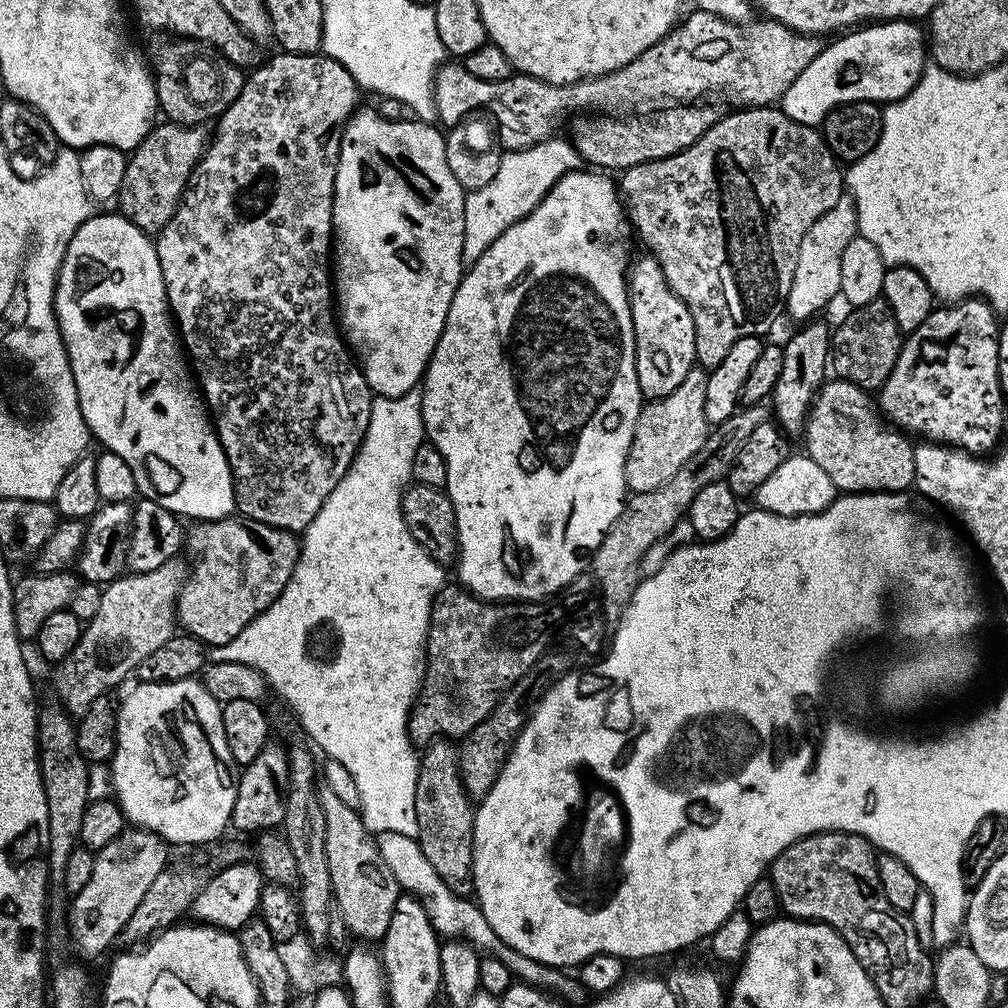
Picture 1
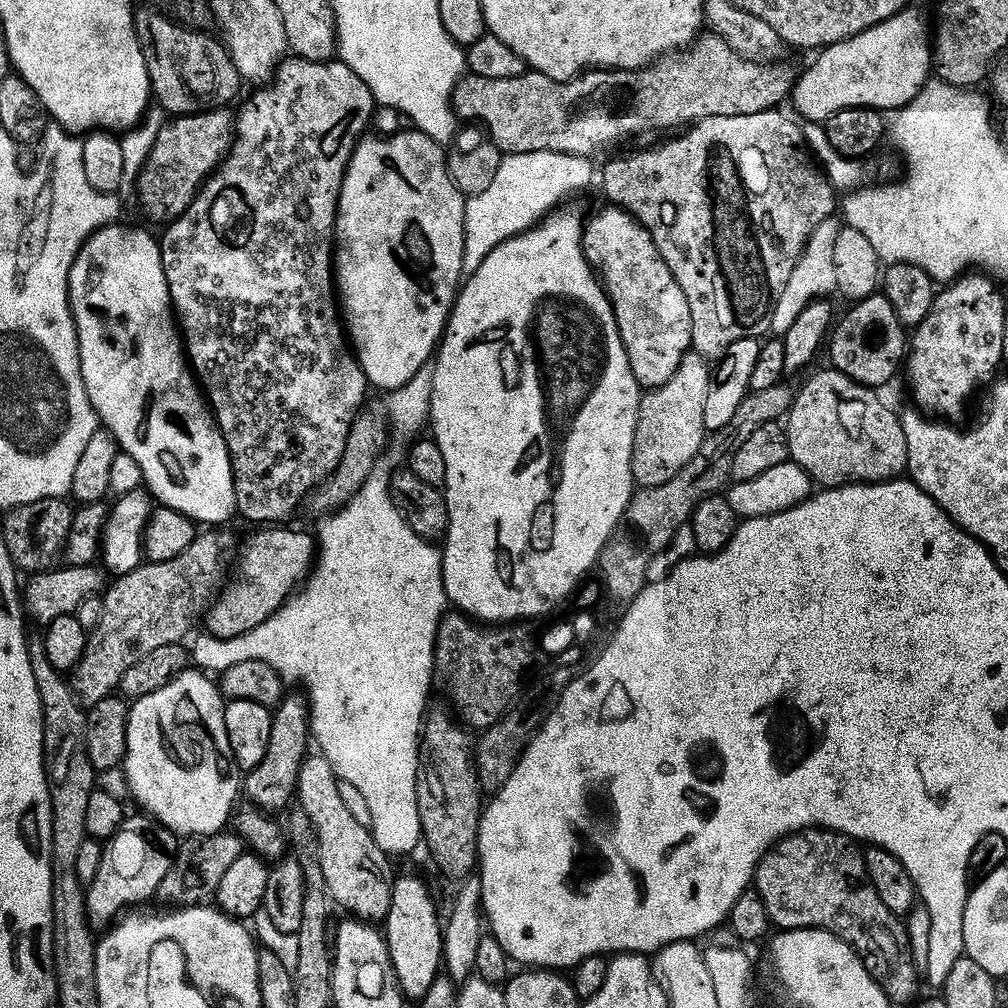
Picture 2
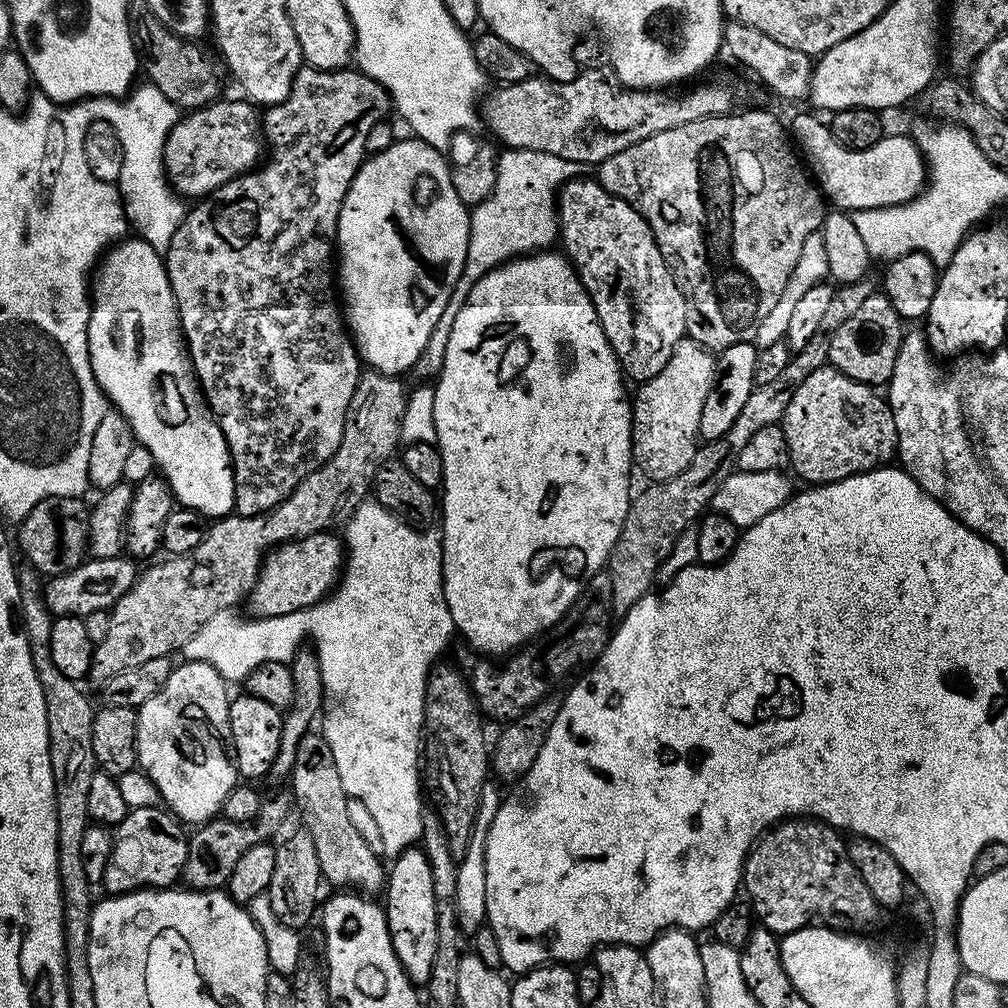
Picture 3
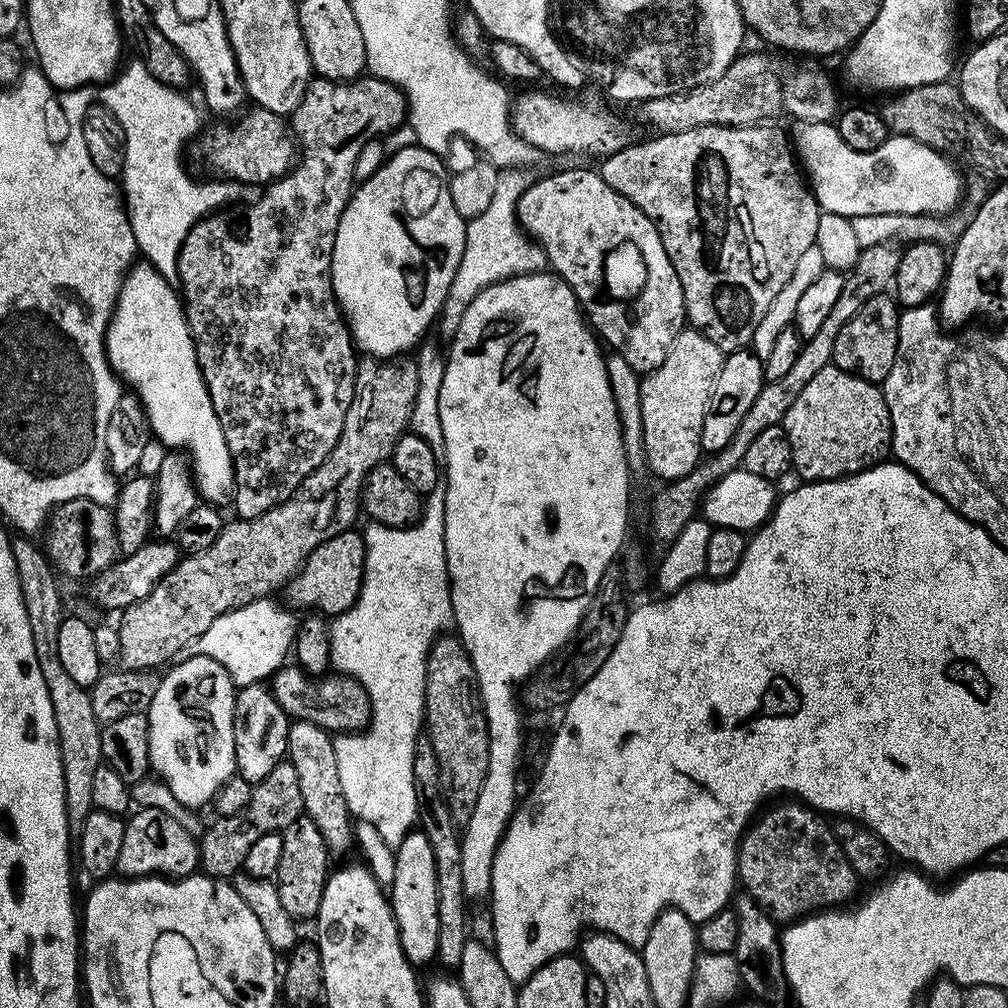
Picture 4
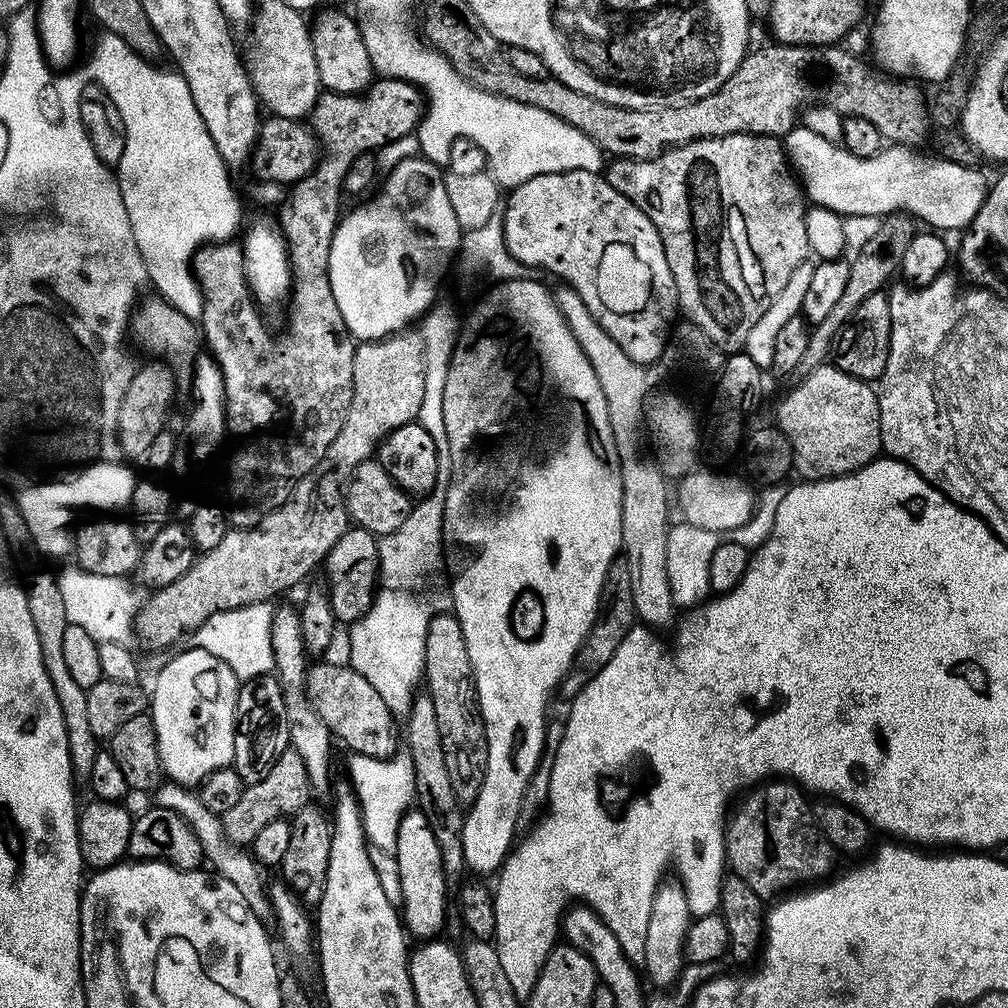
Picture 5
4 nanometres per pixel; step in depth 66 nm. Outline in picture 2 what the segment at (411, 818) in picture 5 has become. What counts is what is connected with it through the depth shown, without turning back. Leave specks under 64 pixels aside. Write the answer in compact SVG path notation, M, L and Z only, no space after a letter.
M397 875L392 882L392 905L382 921L388 942L388 953L400 991L409 1001L419 1002L430 990L430 982L442 968L444 937L441 917L436 917L436 904L428 888L414 876Z

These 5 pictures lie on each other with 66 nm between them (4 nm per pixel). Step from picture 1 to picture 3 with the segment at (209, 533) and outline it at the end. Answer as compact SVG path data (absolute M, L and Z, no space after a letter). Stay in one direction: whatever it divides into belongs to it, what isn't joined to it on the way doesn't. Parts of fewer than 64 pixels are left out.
M329 530L326 532L315 532L309 536L302 536L299 540L287 540L285 544L273 547L271 551L265 555L261 565L260 565L260 575L256 578L256 585L252 588L251 592L248 593L246 597L246 605L253 617L263 618L266 616L281 616L282 614L290 614L291 612L297 612L303 608L309 608L311 604L317 604L319 600L324 599L325 596L329 595L333 591L334 585L339 581L342 575L342 565L346 559L346 548L342 543L341 537L337 535L335 531Z

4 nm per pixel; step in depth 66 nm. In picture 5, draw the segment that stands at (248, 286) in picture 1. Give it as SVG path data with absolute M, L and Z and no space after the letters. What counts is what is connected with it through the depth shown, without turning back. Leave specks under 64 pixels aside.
M380 78L369 87L367 92L357 95L338 94L337 92L321 91L320 97L316 100L316 105L312 107L310 117L310 127L316 134L320 142L320 163L309 176L302 178L298 183L291 185L286 199L278 208L280 220L278 227L284 233L284 243L288 246L288 260L292 263L292 290L290 299L287 301L288 325L284 328L284 333L275 340L268 333L268 328L264 325L261 309L252 298L252 291L248 288L248 279L244 276L244 249L236 242L213 242L205 244L199 248L196 255L192 258L192 270L196 274L196 280L200 283L201 294L204 296L201 316L198 319L198 328L202 333L202 340L208 343L207 351L218 362L222 370L222 382L224 383L224 418L226 421L226 432L236 443L236 449L232 452L232 496L236 499L236 513L233 511L230 516L230 524L233 528L252 528L260 521L263 513L269 512L272 508L277 508L280 504L288 501L288 496L292 493L292 485L304 475L305 472L312 472L318 466L318 462L330 450L330 442L338 438L338 430L342 430L342 422L346 418L346 410L350 410L350 398L352 397L352 387L354 386L354 354L356 344L353 337L348 335L346 322L342 322L342 314L338 311L338 302L334 302L334 290L330 290L330 274L328 273L328 263L330 262L330 242L334 238L334 230L340 221L342 209L340 209L340 196L344 187L343 179L350 164L359 155L364 153L375 153L382 145L398 138L415 133L421 116L424 114L426 101L423 92L410 82L405 80L389 80Z

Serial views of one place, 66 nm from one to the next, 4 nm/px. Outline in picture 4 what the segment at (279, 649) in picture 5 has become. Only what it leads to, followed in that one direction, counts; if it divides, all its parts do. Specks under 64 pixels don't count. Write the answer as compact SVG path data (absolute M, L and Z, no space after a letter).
M297 720L288 725L288 750L287 759L298 773L298 787L302 793L302 806L304 815L311 818L314 826L322 834L322 842L326 842L329 853L333 857L340 856L343 852L353 851L353 820L354 817L347 808L346 798L342 794L342 782L338 782L338 758L334 754L334 739L325 728L320 728L311 720Z

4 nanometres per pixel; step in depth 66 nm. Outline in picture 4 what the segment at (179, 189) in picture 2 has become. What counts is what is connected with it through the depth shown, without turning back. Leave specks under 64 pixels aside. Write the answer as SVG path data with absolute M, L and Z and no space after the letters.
M259 106L249 107L233 120L236 120L233 124L216 122L220 124L205 127L199 137L204 164L212 174L243 185L261 186L288 175L298 159L298 145L290 131L289 121Z

